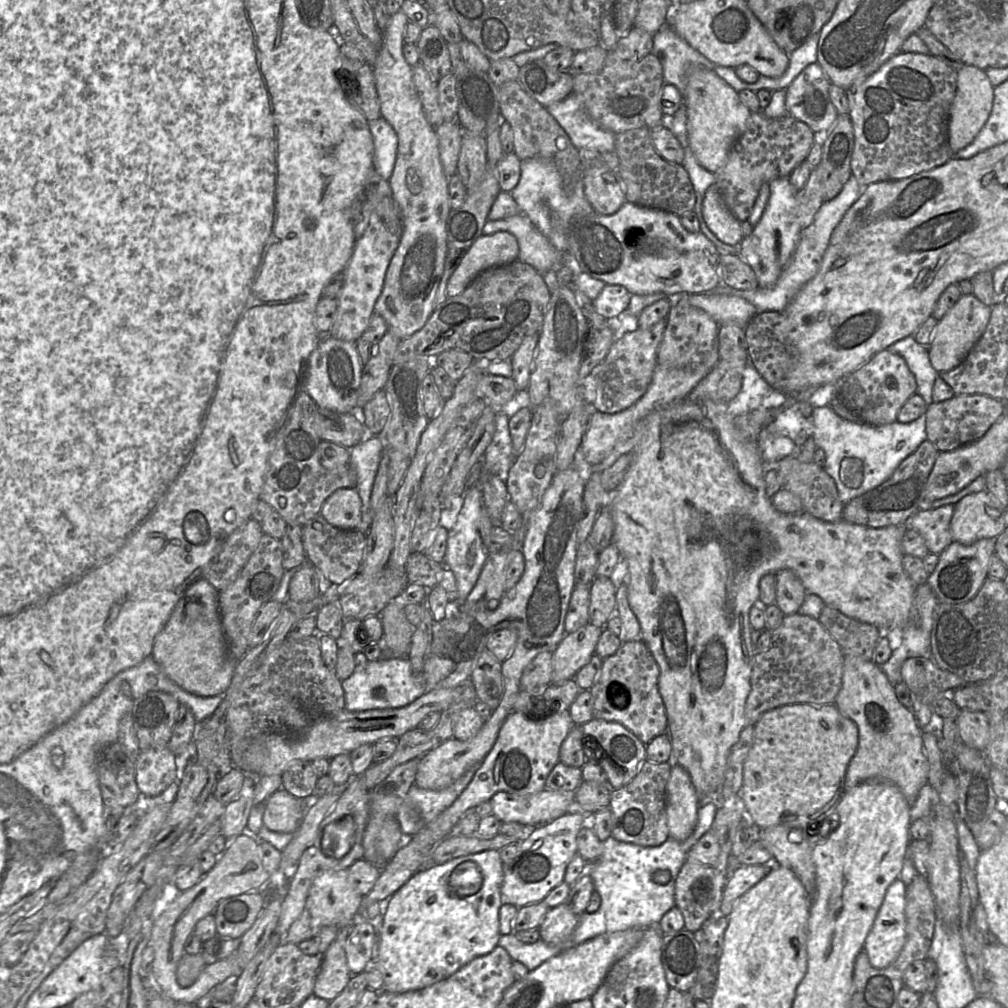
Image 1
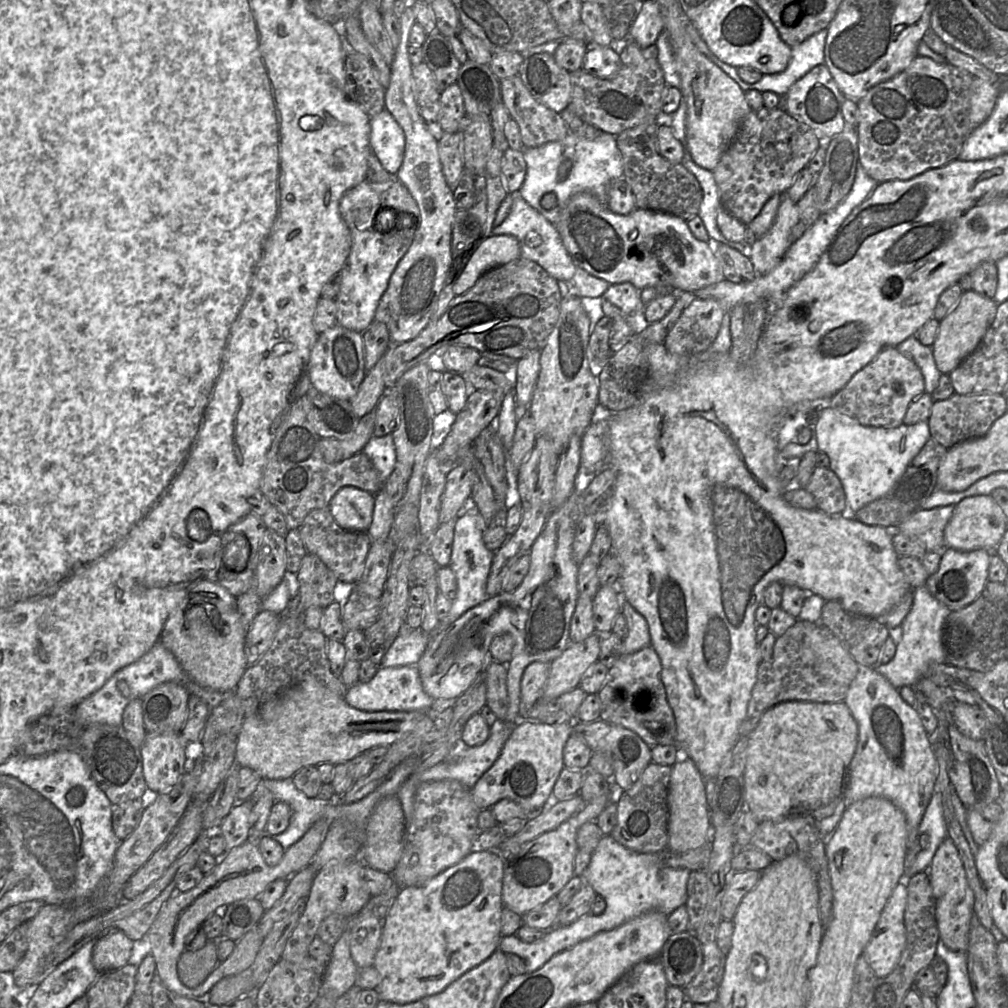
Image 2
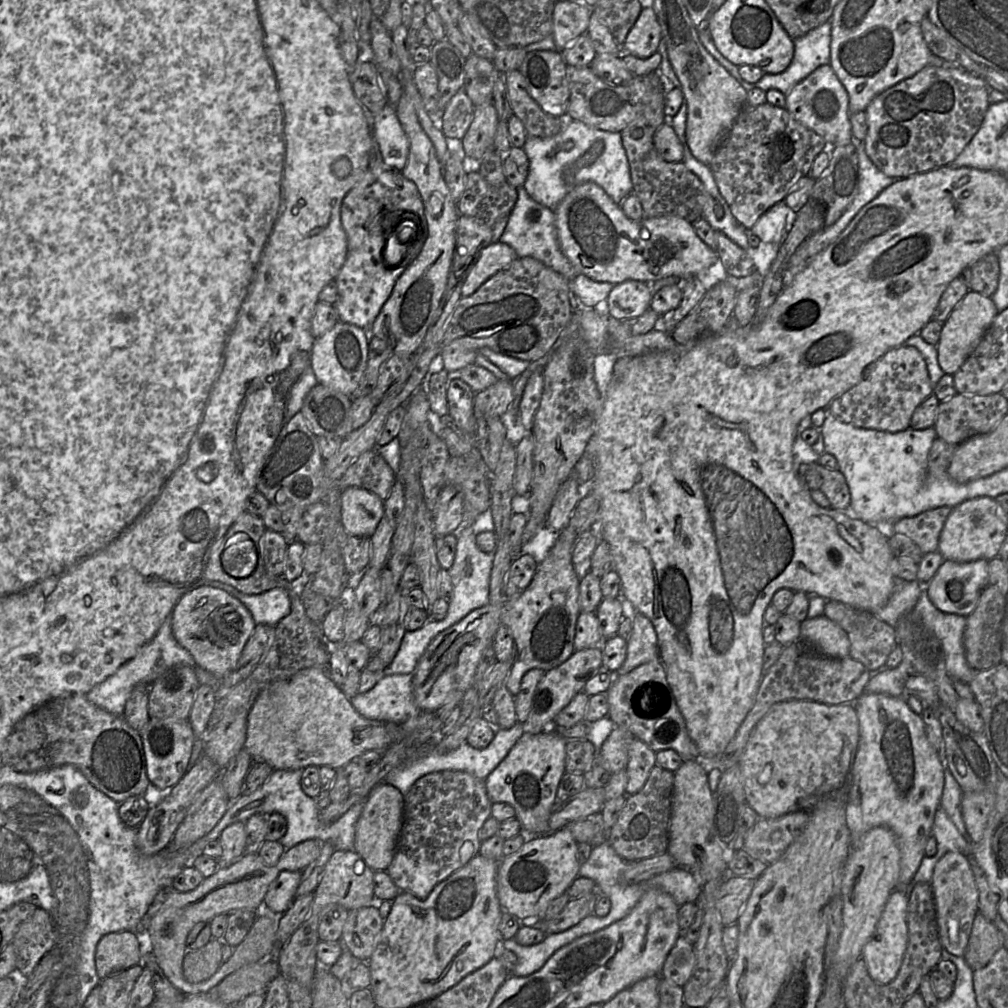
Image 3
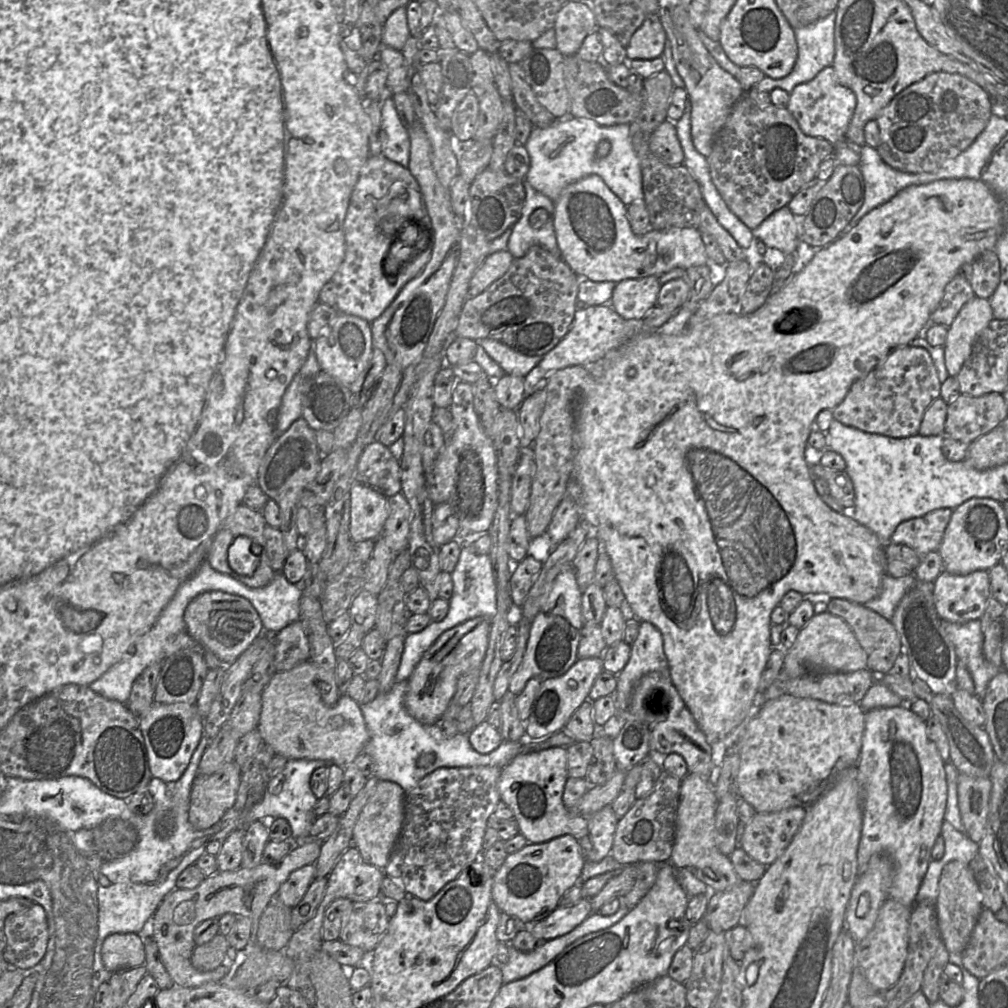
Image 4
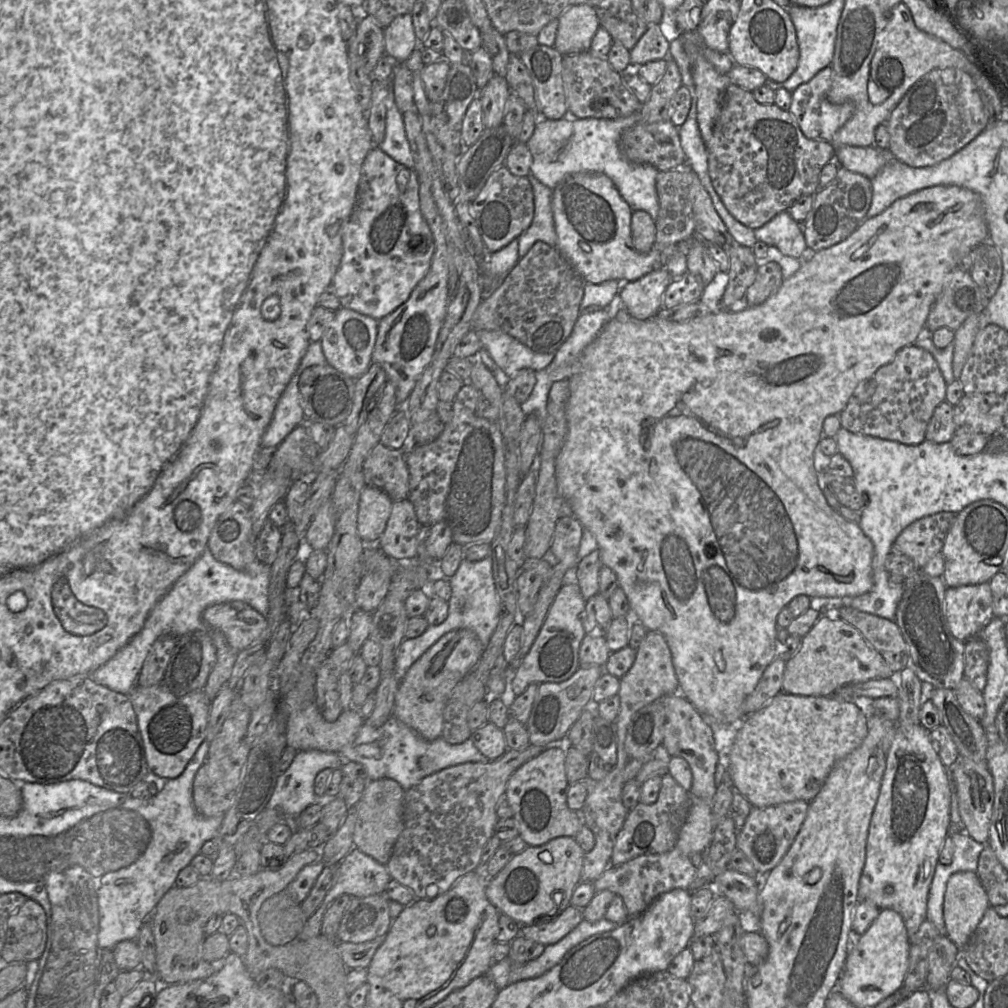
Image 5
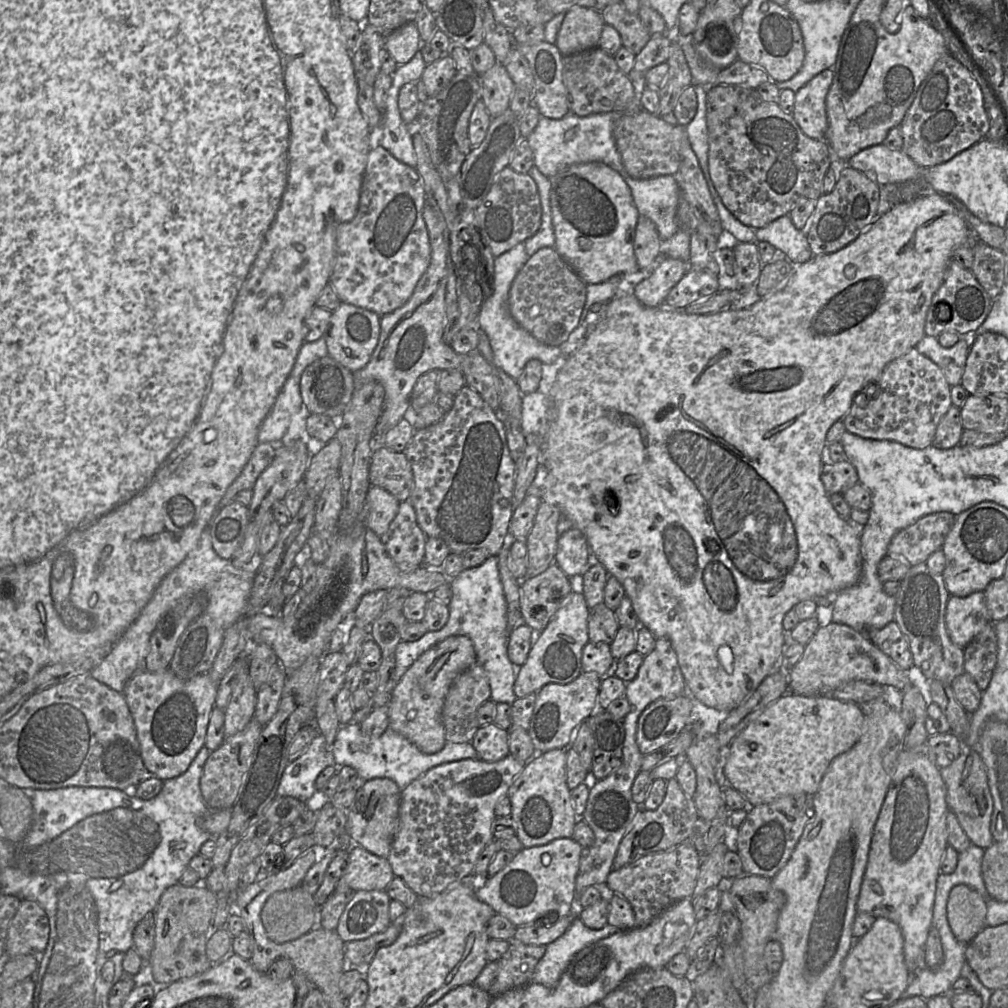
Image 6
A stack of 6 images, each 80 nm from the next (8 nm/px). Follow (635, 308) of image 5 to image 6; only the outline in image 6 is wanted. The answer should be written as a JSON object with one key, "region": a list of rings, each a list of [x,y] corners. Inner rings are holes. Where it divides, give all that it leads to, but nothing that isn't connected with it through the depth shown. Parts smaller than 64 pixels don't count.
{"region":[[[662,258],[651,274],[632,287],[635,297],[644,306],[655,308],[664,304],[670,290],[691,269],[689,262],[674,258]]]}

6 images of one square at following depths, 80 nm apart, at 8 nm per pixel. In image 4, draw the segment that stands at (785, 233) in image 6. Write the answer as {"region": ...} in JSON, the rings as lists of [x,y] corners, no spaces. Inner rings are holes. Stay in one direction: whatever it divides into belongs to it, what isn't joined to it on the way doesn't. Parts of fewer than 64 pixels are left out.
{"region":[[[788,206],[774,211],[752,230],[752,234],[767,247],[776,248],[786,255],[794,254],[801,244],[798,218]]]}

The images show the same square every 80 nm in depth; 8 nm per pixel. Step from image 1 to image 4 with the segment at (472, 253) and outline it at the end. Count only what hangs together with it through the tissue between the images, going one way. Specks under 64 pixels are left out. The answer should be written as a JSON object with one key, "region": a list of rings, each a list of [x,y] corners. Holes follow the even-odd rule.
{"region":[[[509,250],[489,254],[471,278],[468,297],[476,297],[494,281],[501,278],[508,271],[513,260],[514,257]]]}

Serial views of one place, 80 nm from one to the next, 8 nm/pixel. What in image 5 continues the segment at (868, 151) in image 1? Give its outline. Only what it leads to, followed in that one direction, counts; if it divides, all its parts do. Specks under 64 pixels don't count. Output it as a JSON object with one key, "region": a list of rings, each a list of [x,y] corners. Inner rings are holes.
{"region":[[[944,68],[934,69],[914,83],[884,124],[890,135],[888,150],[893,157],[910,167],[926,167],[951,157],[975,139],[988,126],[989,116],[972,77],[956,68]]]}

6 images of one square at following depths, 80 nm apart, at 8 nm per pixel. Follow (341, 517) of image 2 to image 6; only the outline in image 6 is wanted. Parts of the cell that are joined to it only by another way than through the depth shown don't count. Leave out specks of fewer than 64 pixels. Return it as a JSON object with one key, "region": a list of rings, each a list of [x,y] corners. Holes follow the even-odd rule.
{"region":[[[372,485],[366,495],[362,519],[368,528],[381,537],[396,517],[399,504],[388,491]]]}

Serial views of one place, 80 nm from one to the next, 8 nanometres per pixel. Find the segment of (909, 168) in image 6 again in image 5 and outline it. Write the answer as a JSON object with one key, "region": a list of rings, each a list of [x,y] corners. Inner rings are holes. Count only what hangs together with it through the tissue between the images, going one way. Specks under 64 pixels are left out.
{"region":[[[842,146],[836,149],[835,161],[849,171],[862,174],[870,180],[893,159],[888,149],[876,146]]]}

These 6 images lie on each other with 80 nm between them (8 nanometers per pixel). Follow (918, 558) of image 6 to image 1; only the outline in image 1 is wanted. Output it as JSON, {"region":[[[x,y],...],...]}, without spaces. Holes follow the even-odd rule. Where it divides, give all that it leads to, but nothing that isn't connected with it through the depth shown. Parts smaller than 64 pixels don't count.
{"region":[[[953,504],[920,510],[912,516],[907,525],[921,534],[930,553],[940,554],[953,542],[950,522],[954,510]]]}

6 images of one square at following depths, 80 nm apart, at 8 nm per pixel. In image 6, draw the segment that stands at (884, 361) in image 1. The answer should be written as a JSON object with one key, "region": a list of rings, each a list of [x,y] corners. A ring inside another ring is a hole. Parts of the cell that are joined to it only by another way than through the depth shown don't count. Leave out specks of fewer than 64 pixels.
{"region":[[[914,347],[891,361],[880,377],[854,396],[842,421],[852,434],[923,449],[932,445],[937,426],[951,405],[951,386],[942,370]]]}

